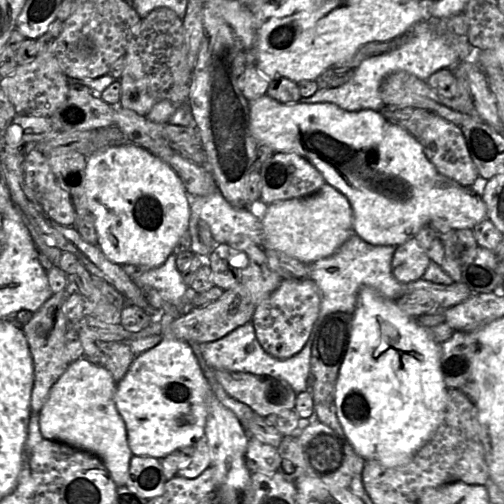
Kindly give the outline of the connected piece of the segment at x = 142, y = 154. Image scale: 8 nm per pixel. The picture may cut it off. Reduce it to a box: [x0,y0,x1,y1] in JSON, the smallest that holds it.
[85,143,190,267]

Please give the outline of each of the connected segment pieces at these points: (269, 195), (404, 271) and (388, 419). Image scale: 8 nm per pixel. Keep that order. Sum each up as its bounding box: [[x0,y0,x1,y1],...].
[[261,152,326,205],[391,238,431,283],[334,287,448,467]]

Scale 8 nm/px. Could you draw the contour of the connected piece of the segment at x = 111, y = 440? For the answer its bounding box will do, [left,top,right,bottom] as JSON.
[39,356,132,487]

